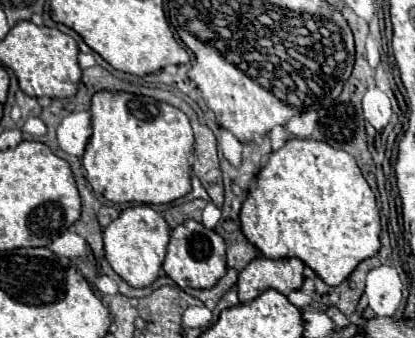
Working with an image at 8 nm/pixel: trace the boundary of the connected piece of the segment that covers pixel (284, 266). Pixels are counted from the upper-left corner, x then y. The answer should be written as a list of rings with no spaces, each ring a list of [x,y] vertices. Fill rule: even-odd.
[[[255,258],[247,264],[247,268],[239,274],[237,290],[239,300],[255,300],[261,292],[273,288],[281,294],[289,294],[291,290],[299,290],[303,286],[303,268],[305,264],[299,258],[271,260],[271,258]]]

